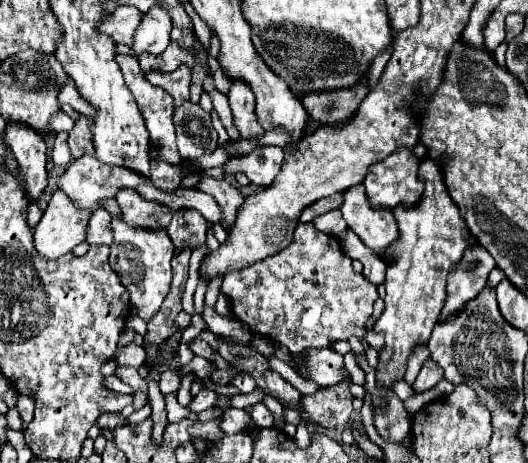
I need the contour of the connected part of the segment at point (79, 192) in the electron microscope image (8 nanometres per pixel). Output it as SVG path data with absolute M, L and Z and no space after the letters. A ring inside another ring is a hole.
M89 154L73 160L59 178L59 188L73 200L73 204L79 206L81 210L91 212L91 214L101 208L103 200L113 198L117 194L117 190L121 190L121 186L137 188L139 184L153 184L153 180L149 176L143 176L143 174L129 170L129 168L123 168L123 166L103 164L95 156L89 156Z

